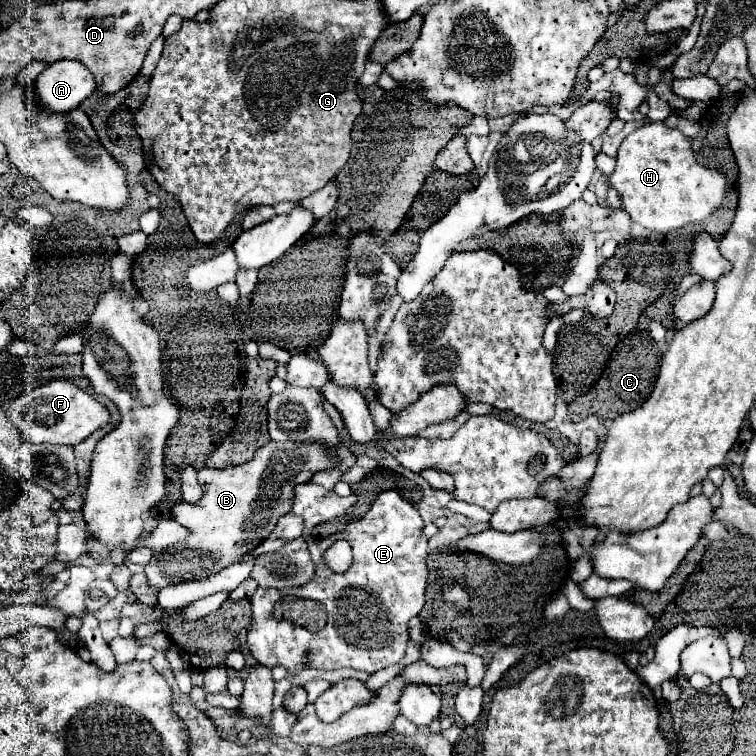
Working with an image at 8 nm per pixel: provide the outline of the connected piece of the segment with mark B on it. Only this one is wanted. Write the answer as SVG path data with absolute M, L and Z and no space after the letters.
M323 402L325 411L329 413L333 425L337 427L341 443L329 451L325 443L267 443L259 447L255 459L243 465L233 465L225 469L203 469L199 473L199 483L205 491L203 499L197 505L179 503L173 509L173 517L191 531L191 537L185 543L171 547L167 553L157 555L145 569L145 575L155 589L163 589L171 583L191 581L205 577L209 573L217 573L223 567L229 567L243 553L257 547L269 531L277 525L277 519L291 511L295 499L295 485L307 483L315 471L325 471L339 465L339 449L347 447L355 457L359 455L355 449L359 443L349 439L345 431L345 421L341 413L331 403Z

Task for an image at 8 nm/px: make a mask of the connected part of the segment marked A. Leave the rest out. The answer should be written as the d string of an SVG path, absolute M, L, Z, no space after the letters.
M55 61L35 81L39 107L53 113L65 113L79 107L95 89L95 79L85 65L77 61Z

